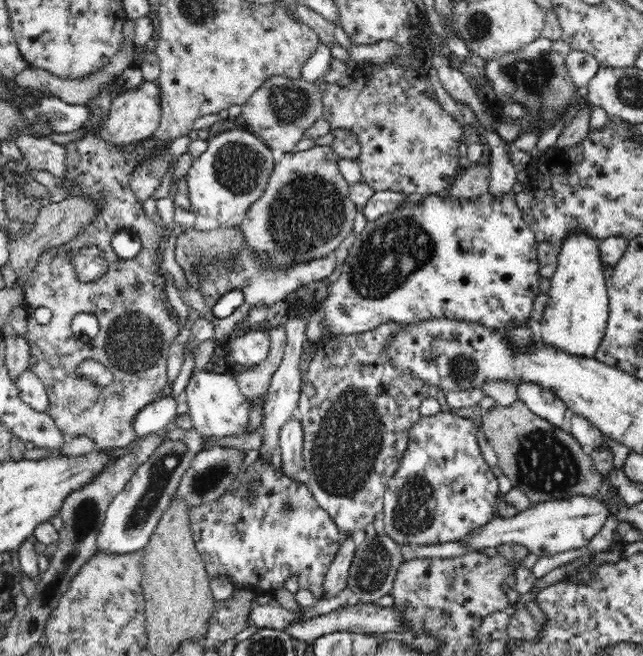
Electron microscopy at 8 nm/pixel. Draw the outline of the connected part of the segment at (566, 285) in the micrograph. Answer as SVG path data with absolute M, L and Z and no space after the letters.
M572 230L558 250L558 268L552 276L548 305L540 325L542 342L568 354L593 358L604 338L609 316L609 296L606 287L606 266L600 259L600 240L591 232Z

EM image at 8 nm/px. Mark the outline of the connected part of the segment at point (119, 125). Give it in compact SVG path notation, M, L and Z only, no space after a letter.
M142 80L140 86L130 88L111 100L111 109L101 124L99 133L104 140L116 146L127 146L150 138L158 128L161 119L161 90L157 80Z

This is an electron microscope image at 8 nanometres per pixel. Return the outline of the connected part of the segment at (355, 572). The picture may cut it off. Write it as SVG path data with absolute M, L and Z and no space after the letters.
M385 532L364 540L351 564L348 575L347 587L352 590L360 603L377 603L382 596L389 594L393 588L396 570L400 568L400 563L404 562L402 549L398 543L394 542Z

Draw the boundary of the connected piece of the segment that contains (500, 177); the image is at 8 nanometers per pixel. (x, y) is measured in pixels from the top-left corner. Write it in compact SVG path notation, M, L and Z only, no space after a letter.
M495 130L484 132L482 137L487 151L491 151L491 159L485 159L490 160L487 162L491 172L489 191L492 194L510 192L517 173L510 161L510 143L500 139Z

